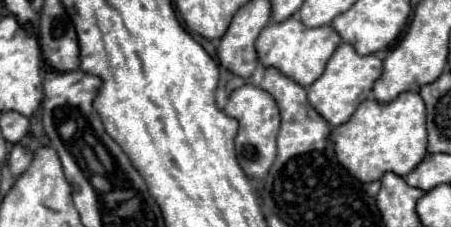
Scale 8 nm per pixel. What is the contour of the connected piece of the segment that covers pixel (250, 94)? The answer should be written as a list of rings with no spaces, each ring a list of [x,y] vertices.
[[[246,84],[230,94],[224,112],[238,120],[238,134],[234,138],[238,162],[248,178],[264,178],[276,158],[276,134],[280,128],[280,112],[274,98],[252,84]]]

